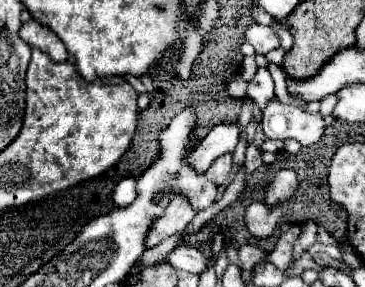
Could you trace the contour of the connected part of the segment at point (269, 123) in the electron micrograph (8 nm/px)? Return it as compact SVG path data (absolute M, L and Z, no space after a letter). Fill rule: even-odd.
M274 98L264 110L262 128L268 138L294 138L302 146L312 146L324 134L326 122L322 114L306 112L296 106L282 104L278 98Z

